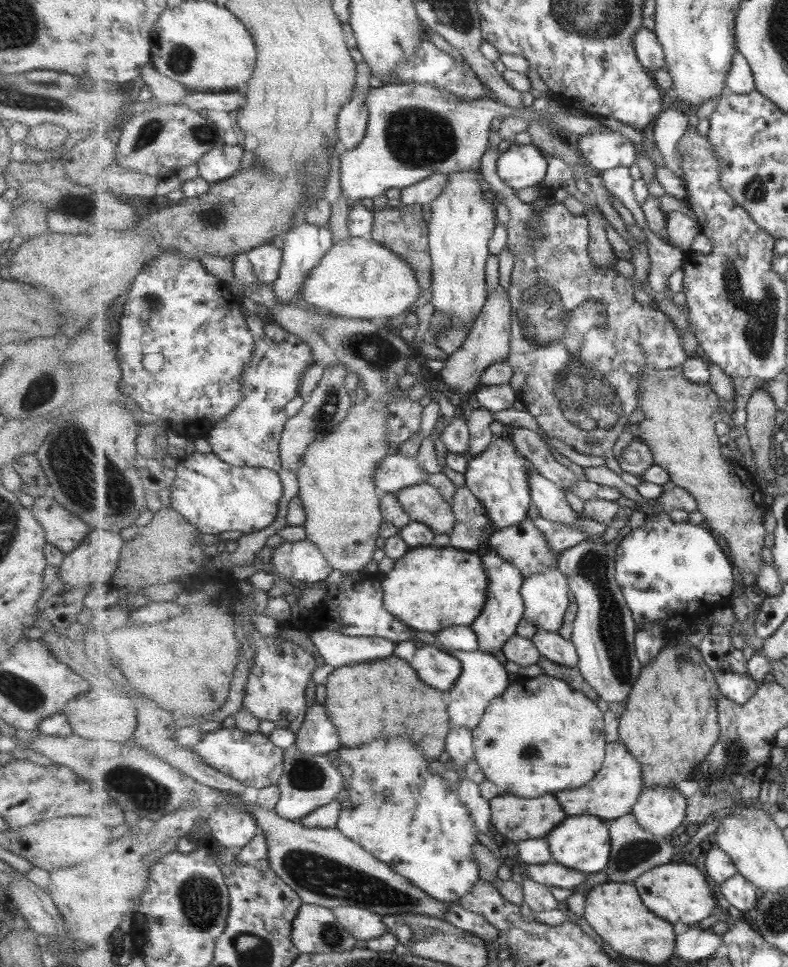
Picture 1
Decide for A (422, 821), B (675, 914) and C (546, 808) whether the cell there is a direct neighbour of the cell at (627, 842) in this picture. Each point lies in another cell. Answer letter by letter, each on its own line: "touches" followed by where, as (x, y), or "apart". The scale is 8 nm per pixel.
A: apart
B: touches (652, 868)
C: apart

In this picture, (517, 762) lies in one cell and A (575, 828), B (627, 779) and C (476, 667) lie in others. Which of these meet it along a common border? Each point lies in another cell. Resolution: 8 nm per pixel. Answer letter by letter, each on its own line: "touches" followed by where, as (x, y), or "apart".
A: apart
B: touches (594, 777)
C: touches (488, 705)

